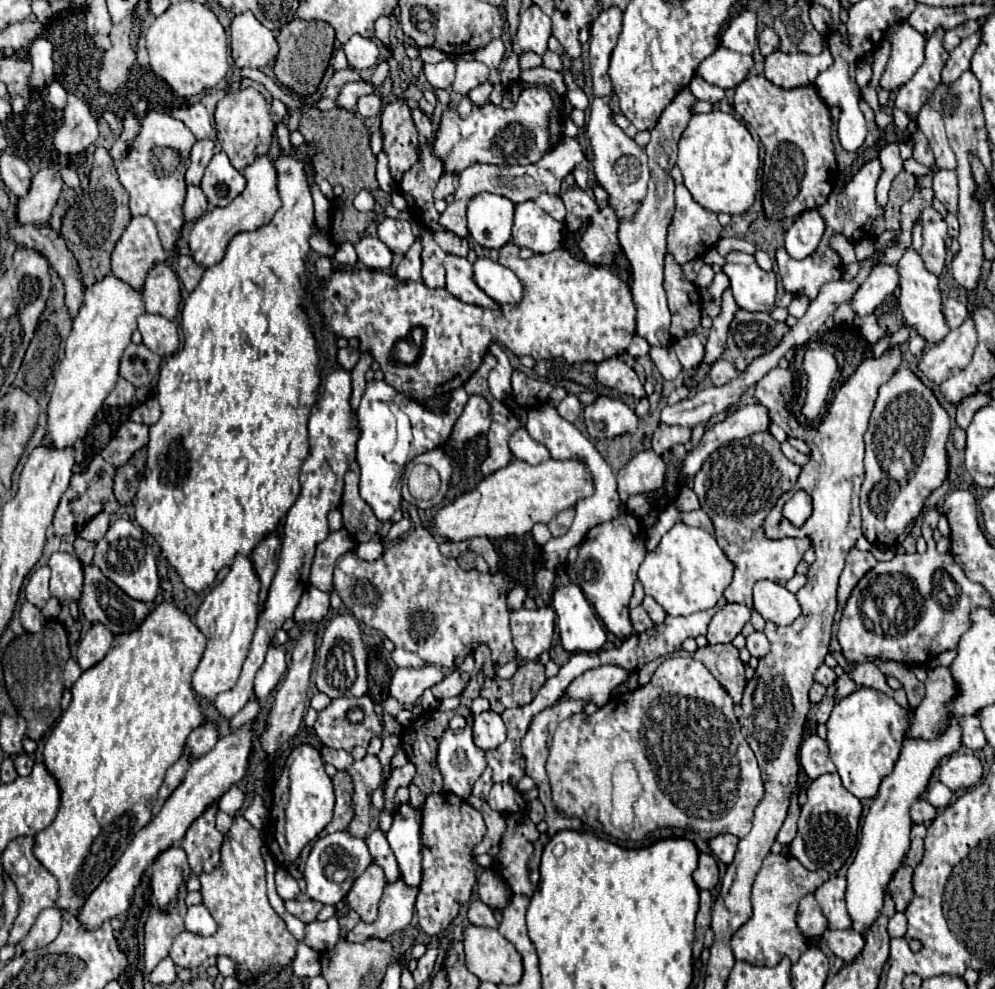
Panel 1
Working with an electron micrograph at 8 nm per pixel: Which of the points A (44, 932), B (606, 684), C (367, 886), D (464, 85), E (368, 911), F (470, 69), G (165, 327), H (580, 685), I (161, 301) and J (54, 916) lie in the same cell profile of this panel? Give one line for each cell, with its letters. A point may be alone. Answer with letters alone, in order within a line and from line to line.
A J
B H
C E
D F
G
I

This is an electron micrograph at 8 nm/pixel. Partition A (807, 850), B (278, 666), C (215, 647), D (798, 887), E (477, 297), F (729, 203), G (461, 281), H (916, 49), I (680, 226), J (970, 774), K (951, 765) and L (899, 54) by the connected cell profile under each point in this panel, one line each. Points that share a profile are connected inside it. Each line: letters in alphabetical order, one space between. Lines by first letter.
A
B
C
D
E G
F
H L
I
J K

